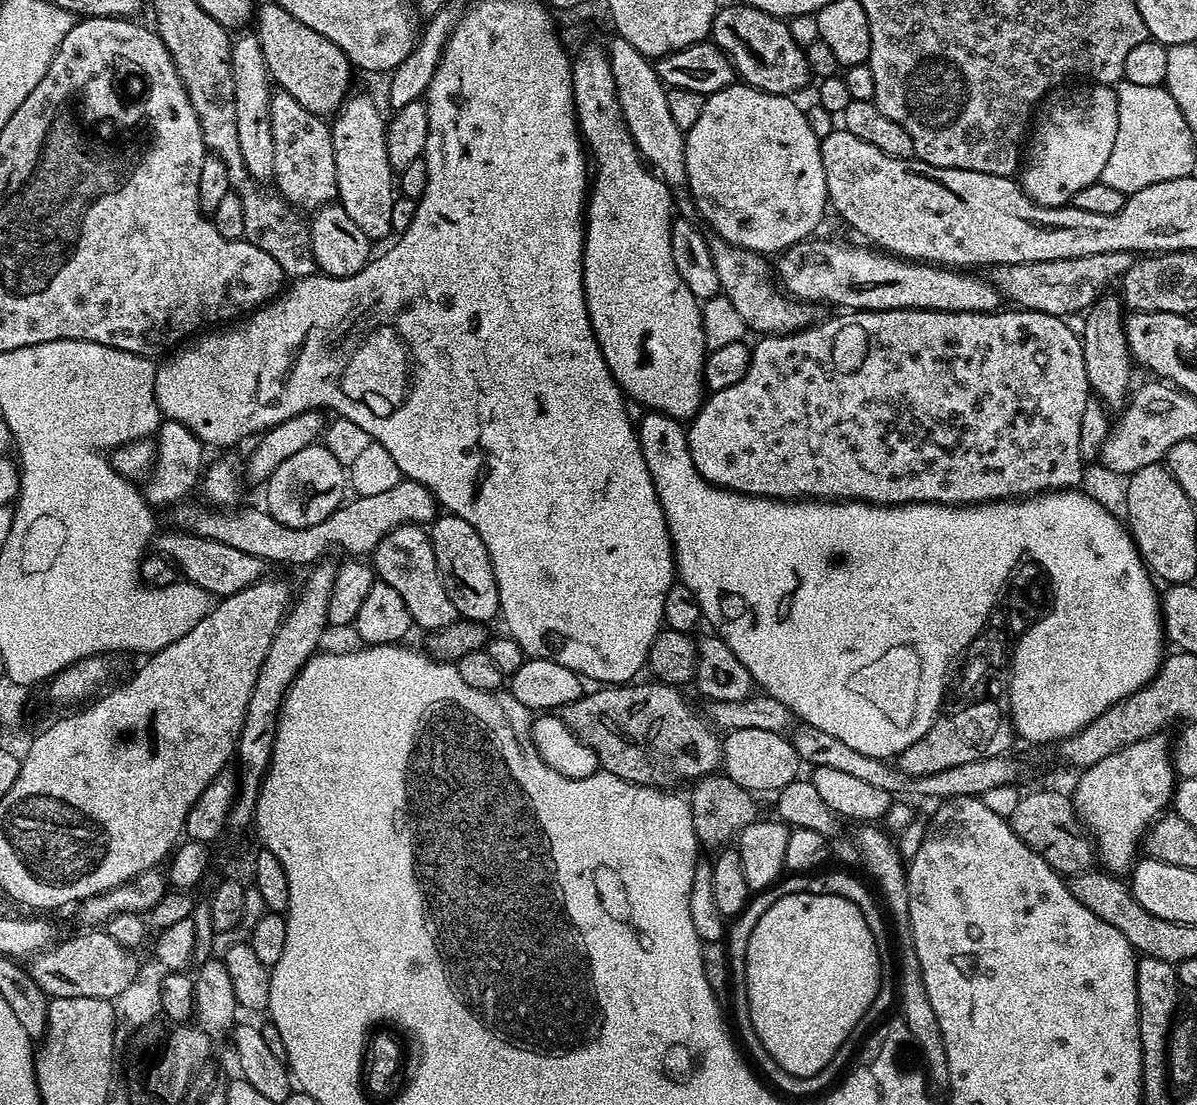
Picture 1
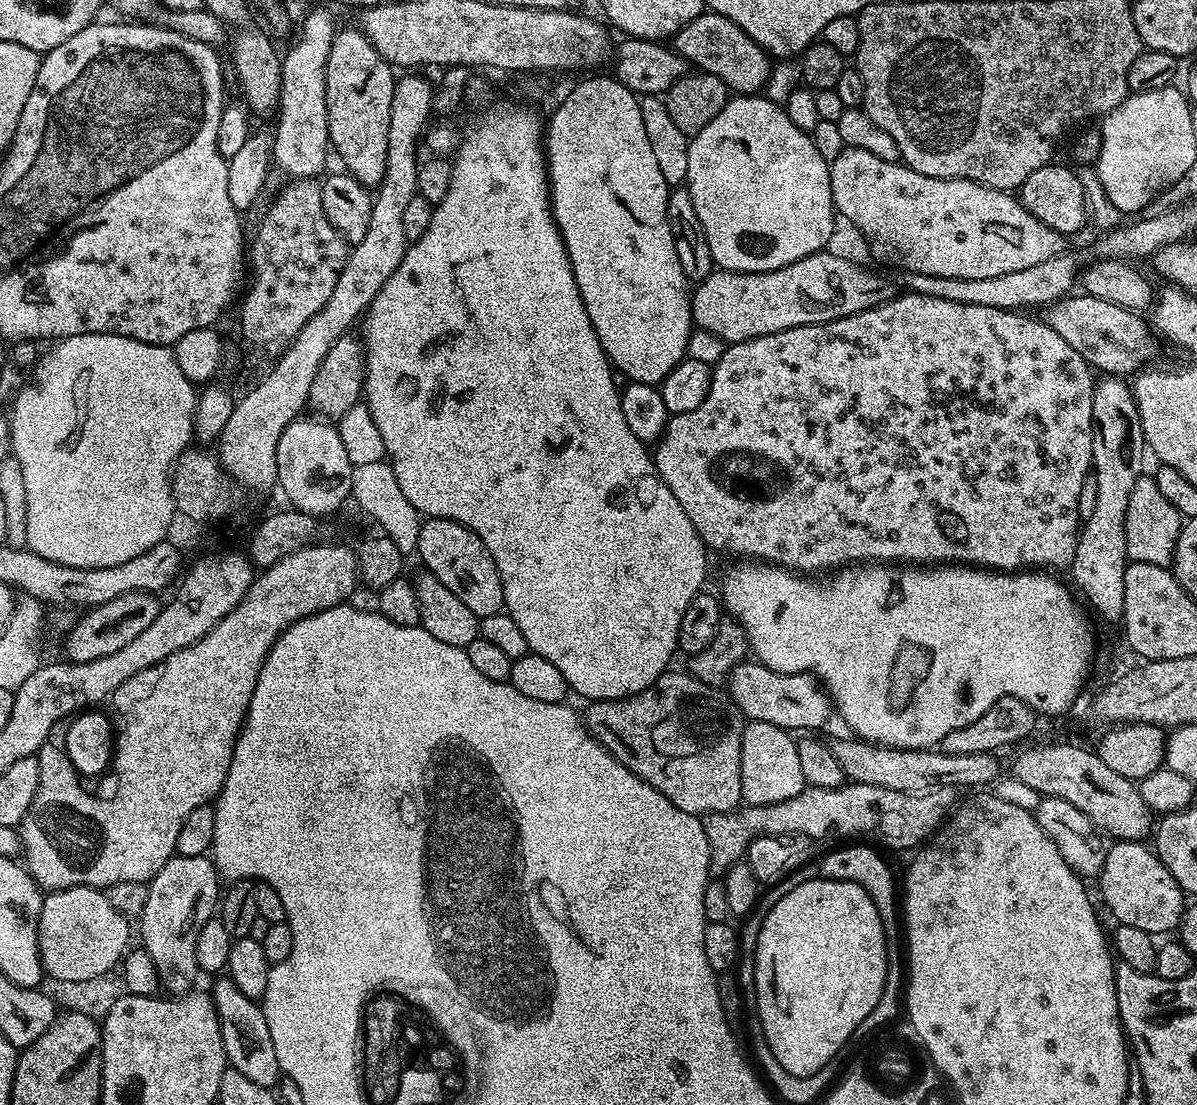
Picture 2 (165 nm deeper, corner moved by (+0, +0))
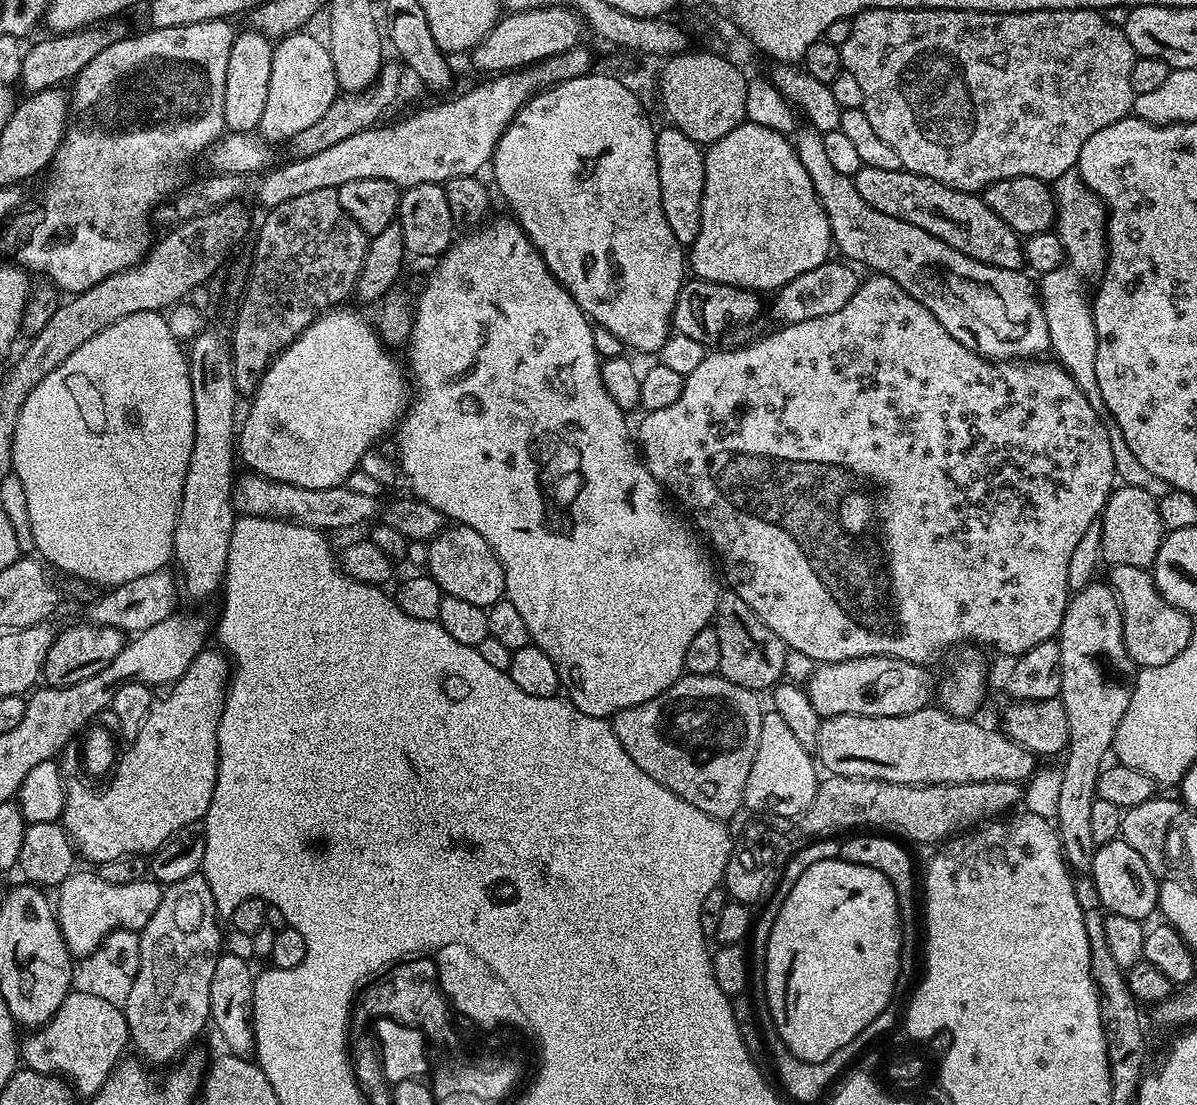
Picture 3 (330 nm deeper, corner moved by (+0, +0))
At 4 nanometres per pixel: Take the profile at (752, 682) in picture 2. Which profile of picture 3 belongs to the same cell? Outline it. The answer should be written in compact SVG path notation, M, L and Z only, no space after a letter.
M896 656L850 658L813 669L806 691L810 706L822 718L846 714L894 718L914 714L933 703L938 688L938 680L928 673L925 665L911 664Z

